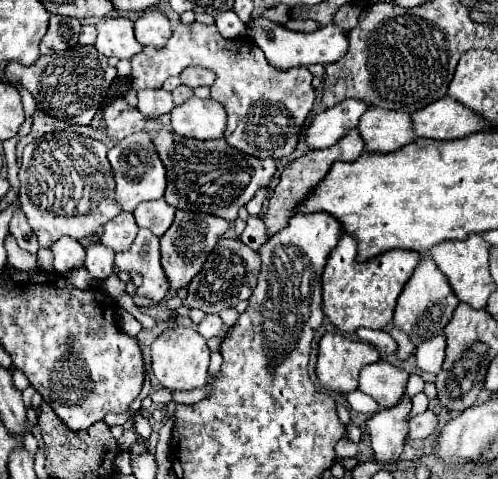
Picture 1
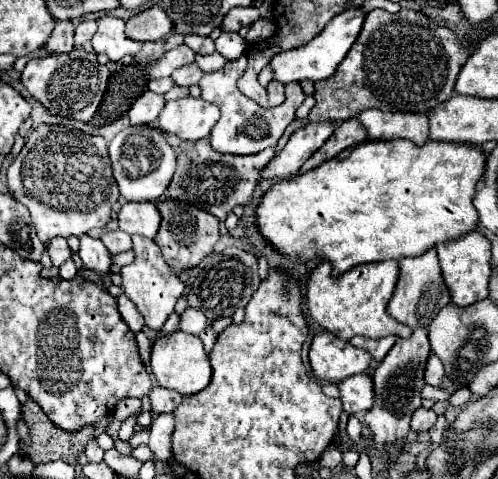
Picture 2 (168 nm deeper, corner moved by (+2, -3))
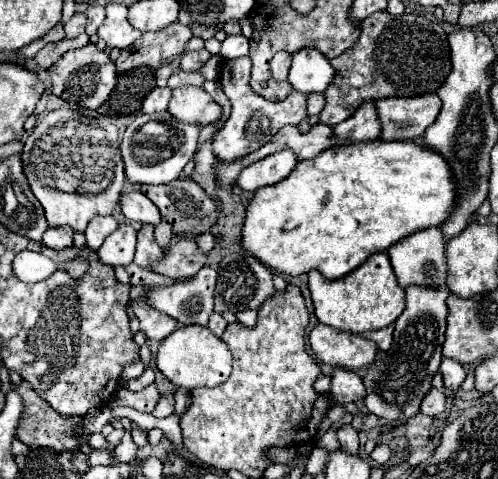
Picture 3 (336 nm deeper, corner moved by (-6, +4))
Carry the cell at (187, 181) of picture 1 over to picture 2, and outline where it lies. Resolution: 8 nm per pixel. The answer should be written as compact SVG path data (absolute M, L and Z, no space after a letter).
M160 131L172 149L176 151L176 173L172 177L172 183L166 191L166 199L190 203L194 207L200 207L220 221L228 217L228 213L236 205L248 205L252 201L254 189L258 185L258 175L262 167L270 163L274 157L274 147L268 147L266 151L260 151L260 155L248 155L248 157L236 157L220 151L212 151L212 145L208 139L202 141L182 141L176 135L168 135Z

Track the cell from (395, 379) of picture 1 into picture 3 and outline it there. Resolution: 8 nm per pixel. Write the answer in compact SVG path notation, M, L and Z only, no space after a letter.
M336 368L332 372L332 388L328 390L328 396L332 396L332 404L348 404L364 398L364 384L358 374L352 370Z

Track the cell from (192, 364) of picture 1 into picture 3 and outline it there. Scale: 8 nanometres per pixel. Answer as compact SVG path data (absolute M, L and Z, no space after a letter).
M182 326L160 344L156 354L156 366L178 388L214 388L228 380L232 372L232 356L228 352L228 346L218 336L214 336L206 326Z

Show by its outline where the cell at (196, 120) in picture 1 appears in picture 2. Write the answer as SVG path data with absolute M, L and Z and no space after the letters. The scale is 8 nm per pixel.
M186 97L180 101L168 101L158 117L158 125L186 141L198 141L210 135L212 127L220 119L220 109L204 99Z

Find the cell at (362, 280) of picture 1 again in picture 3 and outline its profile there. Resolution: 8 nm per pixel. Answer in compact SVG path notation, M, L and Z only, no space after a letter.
M386 252L372 254L360 268L338 280L328 280L320 272L312 270L308 272L308 288L316 318L328 326L352 334L386 328L394 324L404 310L404 288L400 288Z

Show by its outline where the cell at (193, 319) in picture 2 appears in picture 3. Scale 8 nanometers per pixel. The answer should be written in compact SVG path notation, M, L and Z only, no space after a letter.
M204 266L198 274L194 274L190 280L184 282L174 282L170 286L132 286L130 288L130 300L136 302L140 298L146 296L148 306L156 308L158 312L172 316L180 326L188 326L188 324L208 324L208 316L214 310L214 288L216 288L216 270Z

